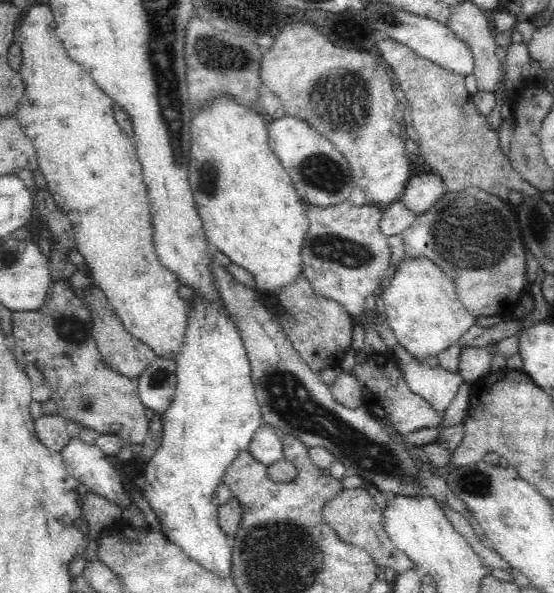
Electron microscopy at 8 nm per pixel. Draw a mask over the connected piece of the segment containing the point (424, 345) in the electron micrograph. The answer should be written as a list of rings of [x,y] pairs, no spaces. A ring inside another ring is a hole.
[[[407,259],[383,293],[387,305],[387,323],[399,345],[407,349],[419,363],[427,363],[429,357],[439,357],[449,347],[459,345],[461,337],[477,325],[479,315],[473,315],[457,295],[453,279],[429,259]]]

